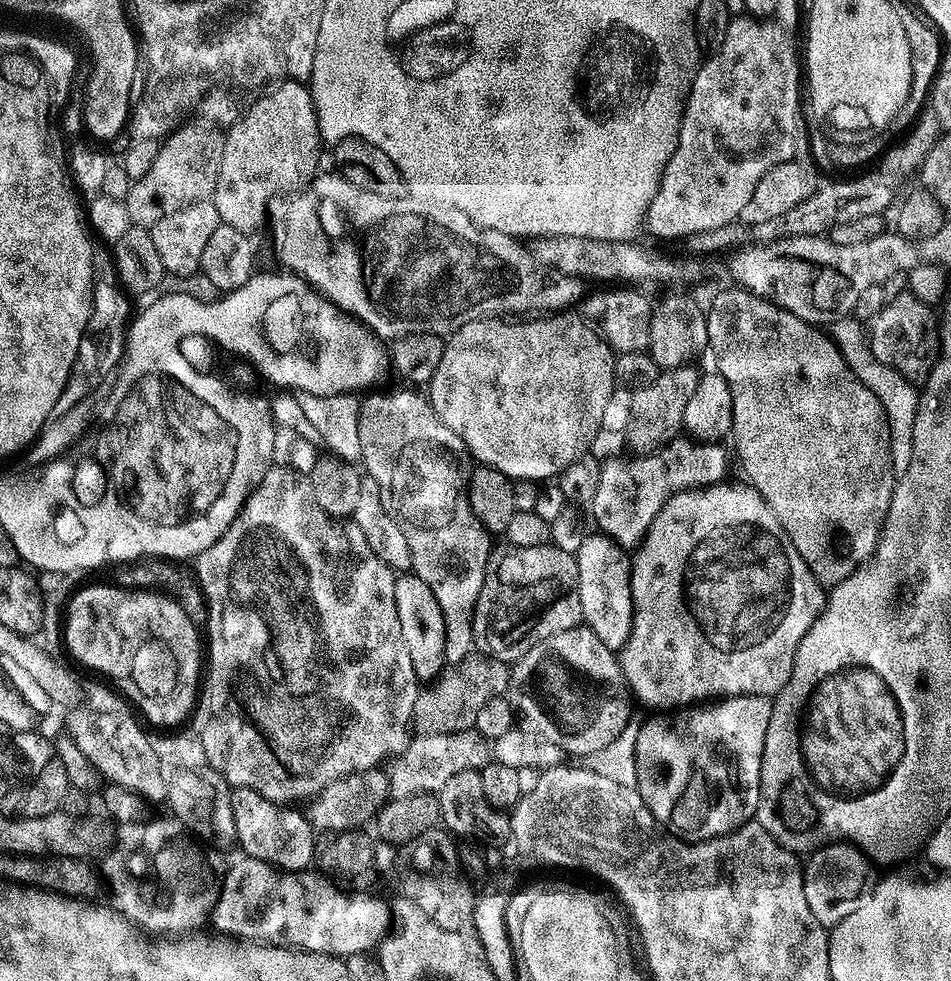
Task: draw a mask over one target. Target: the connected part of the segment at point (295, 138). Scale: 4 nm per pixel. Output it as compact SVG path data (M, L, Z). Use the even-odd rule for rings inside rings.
M285 80L253 100L244 115L227 129L224 138L222 167L218 169L218 182L210 198L221 221L234 226L234 230L255 233L255 228L265 223L268 203L273 198L295 194L307 188L316 179L321 171L320 144L322 145L322 133L318 130L316 107L307 83Z

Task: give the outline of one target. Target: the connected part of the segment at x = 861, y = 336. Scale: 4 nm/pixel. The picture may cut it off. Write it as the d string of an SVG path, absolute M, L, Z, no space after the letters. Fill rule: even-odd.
M859 319L838 320L831 325L830 332L836 345L840 347L841 354L846 358L850 370L854 370L858 382L862 382L862 386L869 388L878 398L878 402L882 402L882 410L886 410L886 418L890 422L892 465L896 473L905 472L910 466L910 454L914 450L914 417L918 415L918 402L920 401L917 385L911 380L902 378L898 370L874 358L874 350L868 341L868 332Z

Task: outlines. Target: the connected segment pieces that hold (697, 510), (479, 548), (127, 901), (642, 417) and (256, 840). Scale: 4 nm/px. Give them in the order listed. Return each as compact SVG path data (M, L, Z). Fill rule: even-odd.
M721 482L709 488L690 488L686 492L674 494L658 510L654 522L644 541L631 557L632 562L632 636L618 653L620 669L624 675L627 691L637 701L649 704L652 710L675 710L685 706L695 706L709 698L727 698L729 696L766 696L775 697L776 693L790 682L794 666L794 654L810 626L820 616L826 599L825 589L814 578L808 564L794 550L794 542L782 530L774 510L758 494L758 490L742 482L740 486Z
M399 386L393 392L369 391L368 397L360 400L358 414L358 435L362 441L363 471L374 482L378 482L378 490L382 490L382 506L398 522L402 529L406 543L410 545L412 555L411 571L434 593L438 598L438 606L442 610L442 618L446 622L446 654L445 661L449 665L460 664L467 656L473 655L476 639L474 638L474 610L478 602L478 594L482 590L484 571L488 565L488 556L494 547L493 537L478 522L474 510L470 506L468 497L468 473L470 471L470 457L468 448L434 414L432 403L427 395L418 393L408 386Z
M155 818L138 824L119 825L118 831L120 833L116 836L116 845L108 853L103 853L105 856L102 880L106 885L106 892L108 888L109 894L112 895L111 907L121 912L131 924L135 924L141 933L151 934L156 938L180 938L196 930L191 928L198 927L203 918L205 921L213 902L211 895L196 896L196 876L204 872L201 845L191 839L183 840L180 836L167 836L163 822Z
M684 364L681 368L669 368L661 371L660 376L650 386L642 386L634 391L634 407L630 409L630 426L626 439L633 444L633 449L651 451L661 448L670 440L677 439L684 427L684 411L698 387L701 369L692 364ZM677 431L677 432L676 432Z
M232 788L231 793L236 844L243 855L258 858L286 872L303 872L311 865L308 864L311 860L313 863L318 852L318 836L303 811L295 812L295 807L262 798L258 790Z

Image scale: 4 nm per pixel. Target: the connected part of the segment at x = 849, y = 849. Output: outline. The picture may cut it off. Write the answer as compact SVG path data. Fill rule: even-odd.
M847 842L825 844L815 849L803 861L806 902L810 905L814 918L818 918L818 922L825 928L829 930L835 928L838 922L842 922L842 918L847 918L849 914L854 914L854 910L858 910L870 884L868 867L870 867L868 857L856 845Z

